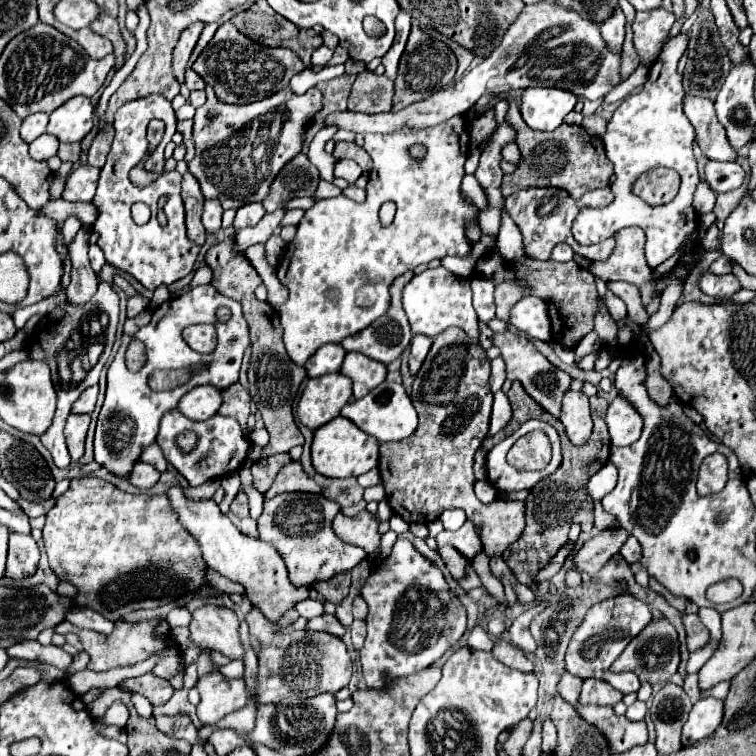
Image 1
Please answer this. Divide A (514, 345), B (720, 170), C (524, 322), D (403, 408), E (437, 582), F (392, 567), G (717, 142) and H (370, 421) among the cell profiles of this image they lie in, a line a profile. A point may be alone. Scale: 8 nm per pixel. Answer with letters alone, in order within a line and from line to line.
A
B
C
D H
E F
G

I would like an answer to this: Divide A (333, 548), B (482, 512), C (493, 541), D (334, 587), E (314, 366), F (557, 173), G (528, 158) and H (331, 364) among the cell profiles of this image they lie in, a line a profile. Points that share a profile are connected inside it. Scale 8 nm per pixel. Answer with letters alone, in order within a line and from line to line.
A
B C
D
E H
F G

